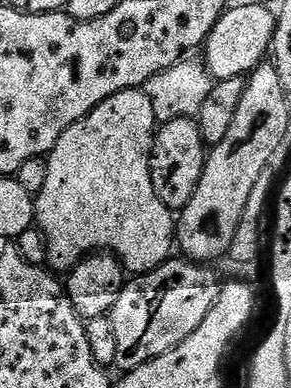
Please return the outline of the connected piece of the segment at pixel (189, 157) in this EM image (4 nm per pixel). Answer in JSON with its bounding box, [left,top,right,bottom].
[149,116,206,212]

